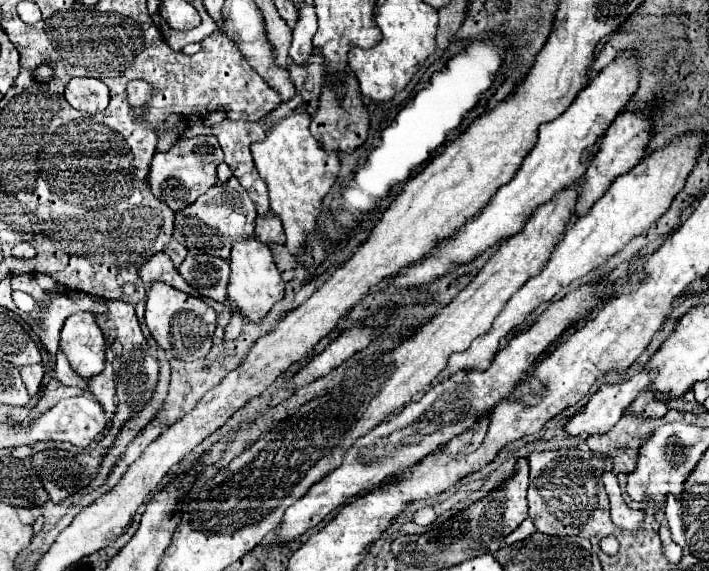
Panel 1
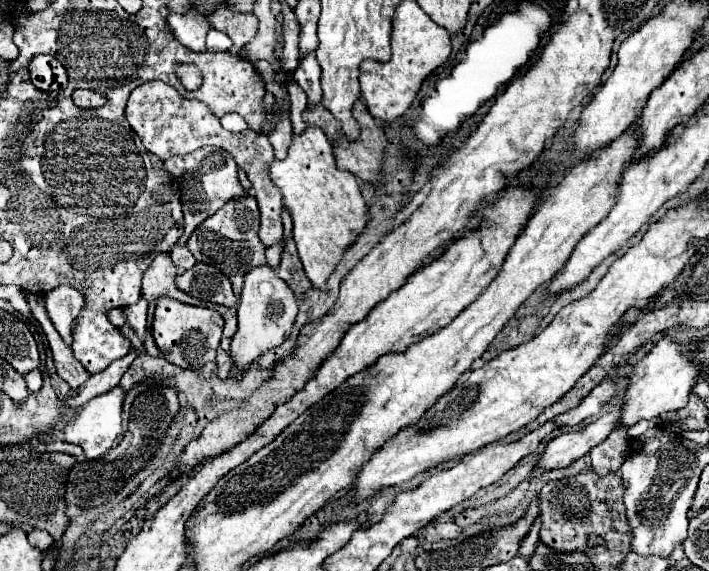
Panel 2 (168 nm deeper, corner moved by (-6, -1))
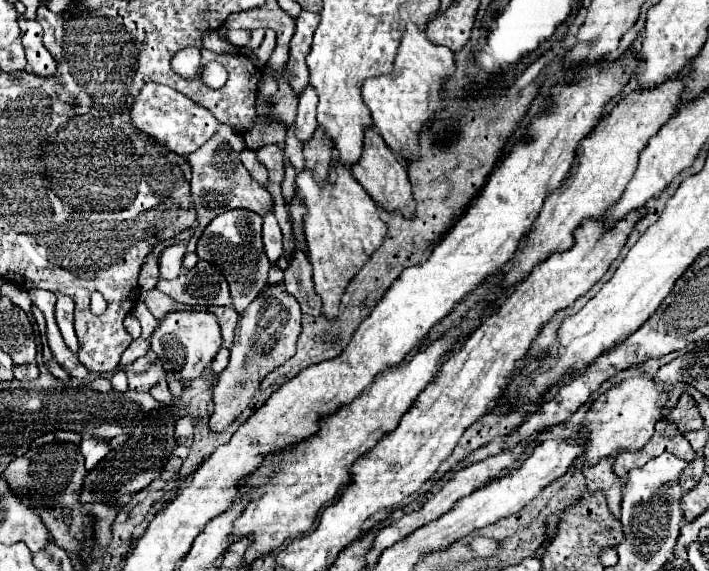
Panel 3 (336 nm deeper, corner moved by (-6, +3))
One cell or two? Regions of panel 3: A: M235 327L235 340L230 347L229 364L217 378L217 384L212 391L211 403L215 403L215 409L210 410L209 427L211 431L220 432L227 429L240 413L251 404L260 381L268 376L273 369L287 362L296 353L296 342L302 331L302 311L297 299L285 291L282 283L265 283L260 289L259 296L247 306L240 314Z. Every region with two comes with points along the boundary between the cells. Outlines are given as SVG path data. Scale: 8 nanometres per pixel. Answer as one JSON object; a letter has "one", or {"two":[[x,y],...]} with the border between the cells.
{"A":"one"}

